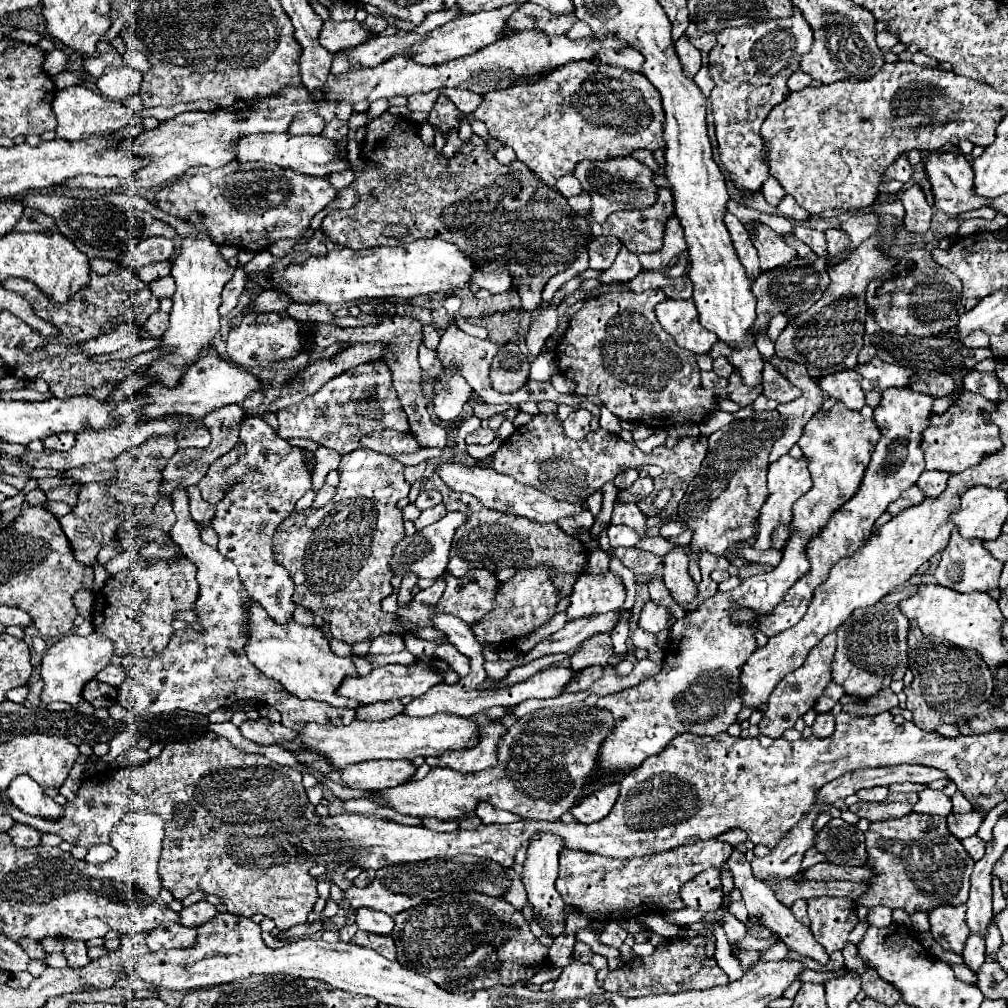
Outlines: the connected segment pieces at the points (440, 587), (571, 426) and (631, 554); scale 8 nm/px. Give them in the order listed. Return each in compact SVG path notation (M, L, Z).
M438 577L436 579L436 583L432 585L432 587L428 587L428 589L422 589L418 595L414 595L418 601L424 601L424 603L436 603L438 599L440 599L440 595L444 593L444 585L446 585L446 581L444 581L444 577Z
M578 409L562 423L562 427L570 439L582 439L590 433L590 421L592 421L592 413L586 409Z
M612 547L610 555L618 557L636 575L646 575L646 573L652 575L662 567L662 561L664 561L664 557L642 551L638 547L618 547L618 549Z

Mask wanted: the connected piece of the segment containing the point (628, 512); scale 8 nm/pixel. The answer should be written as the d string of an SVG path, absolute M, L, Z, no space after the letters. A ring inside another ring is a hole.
M620 499L614 501L614 511L612 511L610 521L628 525L636 531L644 531L644 527L646 527L646 517L640 513L638 505L636 503L626 503L626 501L620 501Z

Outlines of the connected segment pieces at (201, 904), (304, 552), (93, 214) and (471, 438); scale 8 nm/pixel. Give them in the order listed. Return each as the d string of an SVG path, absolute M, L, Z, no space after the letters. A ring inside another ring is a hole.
M198 901L190 907L184 907L178 915L180 915L180 925L184 927L194 927L194 925L202 925L204 921L208 921L210 917L214 917L218 913L218 909L208 903L208 901Z
M360 446L354 455L342 457L338 475L340 483L336 487L336 495L322 509L310 507L296 511L278 525L274 533L274 559L288 569L296 585L294 603L308 607L312 613L330 623L336 639L344 643L356 643L386 633L408 634L406 627L394 625L398 621L395 613L388 616L380 609L380 601L392 591L390 579L394 573L390 573L390 557L394 553L394 545L404 537L402 511L396 505L398 499L408 497L404 465L394 457Z
M24 195L18 201L26 205L28 209L40 211L54 219L56 229L68 237L86 257L106 257L116 261L118 255L130 251L140 241L148 237L166 237L174 239L174 229L148 215L146 211L136 209L120 209L118 205L112 205L104 199L78 199L78 197L62 197L62 195Z
M478 429L478 431L474 431L472 435L468 435L466 437L466 445L470 445L470 443L480 443L480 445L488 445L490 441L494 441L494 433L490 431L490 429Z

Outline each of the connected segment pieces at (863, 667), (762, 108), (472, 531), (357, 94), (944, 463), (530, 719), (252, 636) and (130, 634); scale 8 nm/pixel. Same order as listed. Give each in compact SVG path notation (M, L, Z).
M898 603L892 605L872 605L868 609L858 609L844 625L838 629L838 647L832 661L832 681L844 687L844 693L858 699L868 699L882 691L882 683L886 679L886 687L892 681L900 681L908 669L908 619L900 613Z
M792 7L794 15L784 19L772 19L772 21L754 21L750 25L740 25L736 29L724 29L718 33L718 43L710 51L710 77L714 81L714 89L710 93L712 101L712 113L716 123L716 137L718 137L718 153L720 161L724 163L726 171L734 179L738 189L758 191L762 187L762 181L768 177L766 169L766 141L762 141L760 125L768 117L774 105L782 103L788 97L788 79L790 73L796 73L800 69L800 59L804 53L812 47L812 29L802 17L802 11L798 7Z
M432 475L422 489L436 489L442 493L444 497L444 505L450 511L466 511L470 517L466 521L466 525L462 525L452 541L452 549L450 549L450 563L448 563L448 573L454 577L462 577L468 573L468 569L474 567L484 567L484 569L502 569L504 565L500 563L508 563L512 567L524 569L530 565L538 565L538 563L546 563L554 569L560 571L560 575L556 577L556 587L560 589L560 595L566 597L572 593L572 585L576 575L580 575L584 571L588 553L586 547L576 539L566 535L556 523L530 523L522 517L514 517L514 515L506 515L506 513L496 513L492 509L486 509L478 503L478 499L474 499L468 493L456 493L452 489L446 487L446 483L438 477Z
M522 31L512 37L500 39L494 45L488 45L486 49L480 49L478 53L458 57L452 61L446 61L442 65L418 65L408 55L392 57L392 61L386 61L378 67L366 67L358 69L354 73L342 73L338 77L330 75L324 93L332 101L374 101L374 99L390 99L394 95L414 95L414 93L428 93L432 89L440 87L458 87L458 89L470 89L474 93L488 93L494 89L506 89L510 87L520 75L534 75L534 73L546 73L558 65L566 65L570 61L590 61L600 49L624 49L626 43L616 39L614 35L606 37L606 41L598 41L596 37L590 39L576 39L570 41L566 35L562 37L546 37L538 31Z
M962 391L962 397L958 403L954 403L946 413L930 415L930 423L922 433L922 451L926 469L934 471L946 471L950 475L960 473L972 465L978 465L982 457L988 457L990 453L998 453L1002 449L1000 429L988 421L988 417L994 413L996 403L984 399L982 395Z
M592 699L574 703L560 709L540 709L524 715L518 723L506 729L498 745L498 765L492 769L482 769L476 773L454 773L454 769L430 769L420 781L406 781L394 789L384 789L382 793L370 793L368 799L386 809L394 809L402 815L414 817L436 817L436 819L458 819L470 815L478 801L488 801L496 809L512 811L524 819L544 819L558 821L562 813L570 811L582 797L582 785L596 765L596 751L600 743L610 735L614 727L614 717L606 709L598 709Z
M248 599L246 603L248 613L248 641L246 641L246 655L252 665L256 665L264 675L280 681L286 691L296 695L298 699L314 699L324 701L336 707L352 707L358 709L360 703L354 699L336 697L336 687L342 683L346 675L356 675L356 667L350 657L338 657L330 649L330 641L316 625L300 625L294 619L286 621L286 625L278 625L272 617L254 601Z
M176 557L172 563L156 559L150 567L134 561L130 569L112 575L96 593L94 627L116 643L116 655L158 657L174 633L172 621L182 609L194 609L194 599L198 599L196 567L186 557Z

